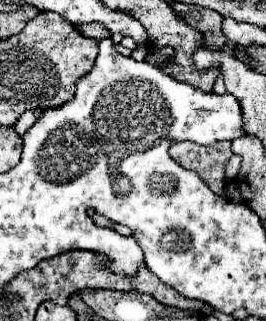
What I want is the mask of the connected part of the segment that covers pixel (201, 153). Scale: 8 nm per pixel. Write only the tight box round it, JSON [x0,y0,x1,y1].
[170,141,232,195]

